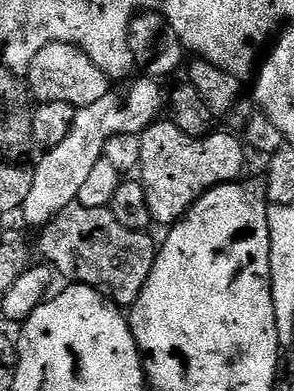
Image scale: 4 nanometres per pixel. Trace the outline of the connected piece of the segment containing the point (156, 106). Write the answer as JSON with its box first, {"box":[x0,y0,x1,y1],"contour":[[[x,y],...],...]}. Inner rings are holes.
{"box":[20,77,164,229],"contour":[[[139,77],[134,81],[127,87],[115,86],[98,101],[92,101],[92,105],[77,108],[70,132],[64,137],[64,141],[41,156],[42,160],[34,167],[34,175],[32,171],[29,176],[20,208],[20,215],[35,229],[46,226],[59,212],[73,204],[76,195],[72,184],[83,172],[99,162],[102,146],[107,141],[131,137],[130,135],[141,136],[159,118],[164,109],[164,96],[158,89],[159,84],[153,79]]]}

